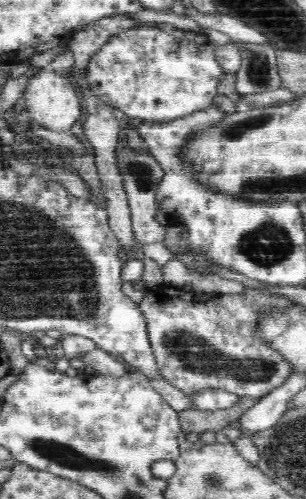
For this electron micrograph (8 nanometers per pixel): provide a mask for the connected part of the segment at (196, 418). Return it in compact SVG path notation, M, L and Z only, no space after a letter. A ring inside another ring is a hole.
M243 396L233 408L221 412L201 412L187 409L179 412L178 421L185 434L202 432L218 432L229 426L232 422L239 421L245 412L249 412L253 405L258 403L257 398Z

